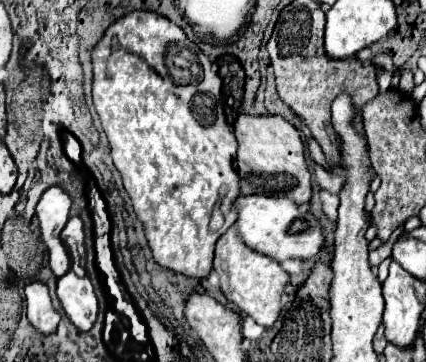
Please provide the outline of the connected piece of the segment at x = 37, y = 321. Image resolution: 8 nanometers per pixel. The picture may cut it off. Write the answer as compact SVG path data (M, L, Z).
M39 280L27 284L25 286L25 296L27 296L27 318L29 318L29 322L41 334L55 332L57 324L59 324L59 314L51 304L47 284L43 284Z

